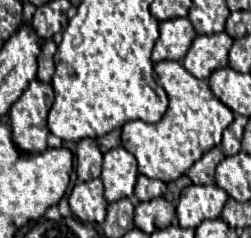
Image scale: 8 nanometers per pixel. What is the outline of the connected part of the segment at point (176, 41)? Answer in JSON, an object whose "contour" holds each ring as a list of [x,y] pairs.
{"contour":[[[173,18],[173,20],[159,22],[159,32],[161,36],[153,46],[153,62],[183,60],[197,36],[189,18]]]}

